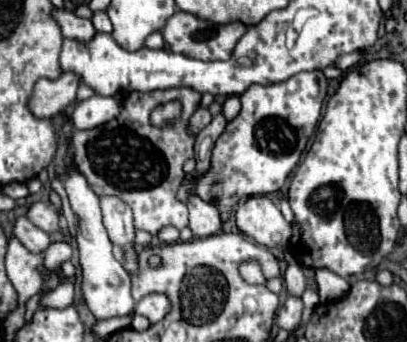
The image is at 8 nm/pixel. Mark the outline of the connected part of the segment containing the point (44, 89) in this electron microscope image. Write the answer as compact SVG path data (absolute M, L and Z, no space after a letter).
M66 72L66 74L62 74L56 80L40 78L34 84L34 90L30 94L28 110L36 118L54 118L68 104L72 104L76 100L78 84L80 84L80 80L72 72Z

